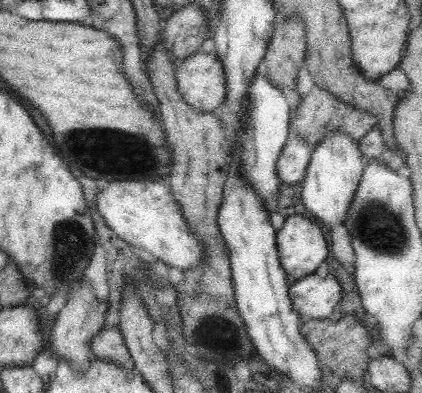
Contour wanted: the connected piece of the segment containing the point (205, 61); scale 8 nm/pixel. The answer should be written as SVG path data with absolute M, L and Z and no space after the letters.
M196 52L177 63L174 70L176 89L188 106L210 113L224 102L226 79L222 63L214 54Z

